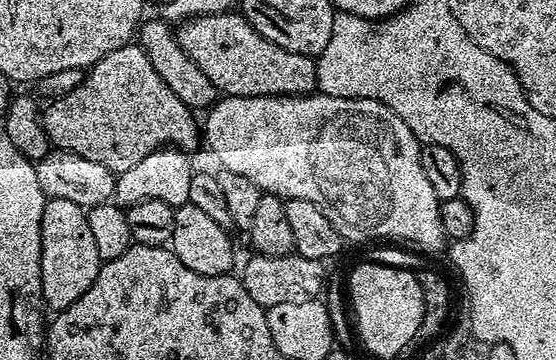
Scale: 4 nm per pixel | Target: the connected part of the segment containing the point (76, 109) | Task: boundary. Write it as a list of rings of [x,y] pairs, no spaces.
[[[130,44],[123,48],[115,48],[115,52],[107,52],[107,56],[103,56],[103,60],[99,60],[94,66],[88,67],[82,83],[74,91],[68,92],[62,98],[52,99],[44,107],[41,122],[45,126],[50,143],[56,149],[75,152],[79,156],[87,156],[87,160],[95,160],[97,163],[103,164],[103,168],[112,170],[114,174],[119,175],[127,172],[127,168],[131,168],[134,164],[139,164],[139,160],[143,160],[143,156],[147,156],[151,152],[168,146],[186,152],[193,152],[193,149],[197,146],[197,138],[199,142],[199,122],[198,119],[196,122],[193,118],[196,118],[194,111],[185,106],[183,100],[179,100],[179,96],[175,96],[175,92],[171,92],[171,88],[167,88],[167,84],[163,84],[163,80],[159,80],[159,72],[155,72],[155,67],[151,64],[151,60],[142,46],[139,44]]]

